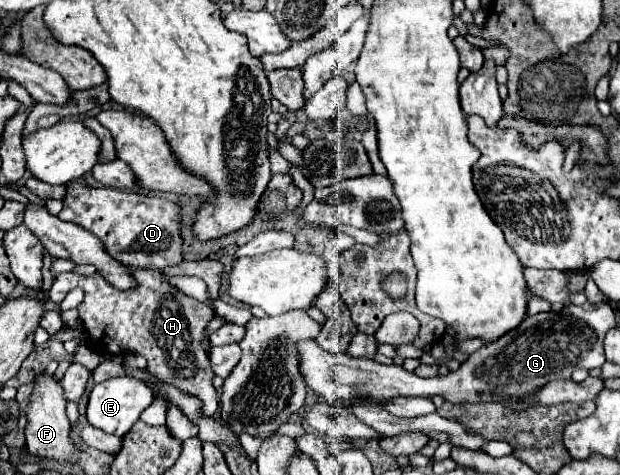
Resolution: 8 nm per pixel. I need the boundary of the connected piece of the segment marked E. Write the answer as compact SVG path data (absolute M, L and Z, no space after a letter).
M124 375L116 379L106 379L102 383L96 383L88 395L88 407L86 407L86 419L96 429L108 431L112 435L124 437L130 427L140 419L140 413L154 401L152 391L138 379Z

